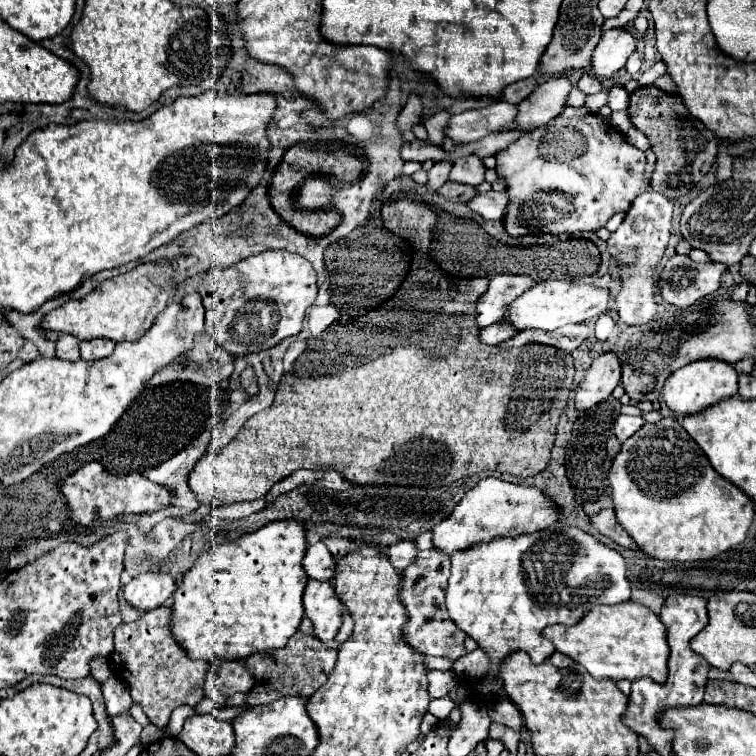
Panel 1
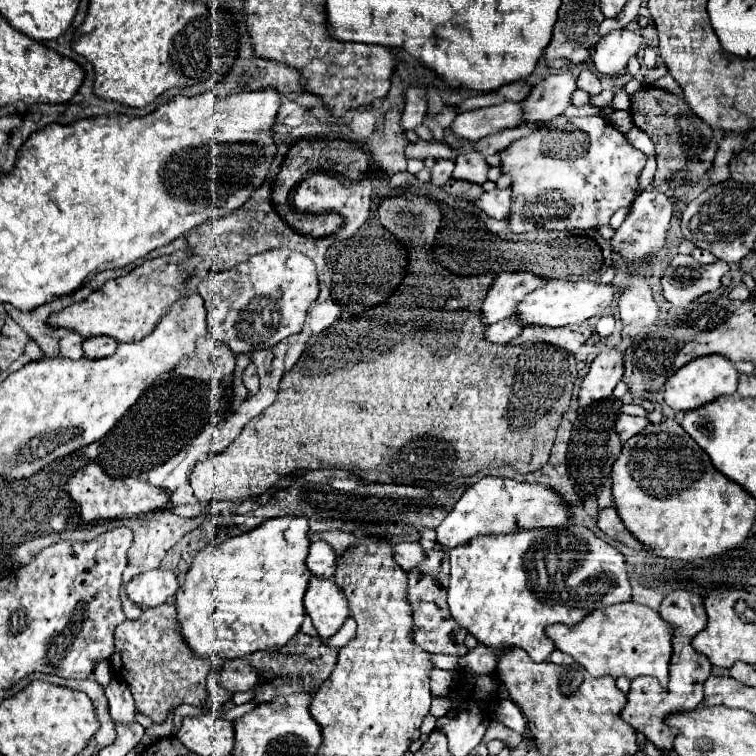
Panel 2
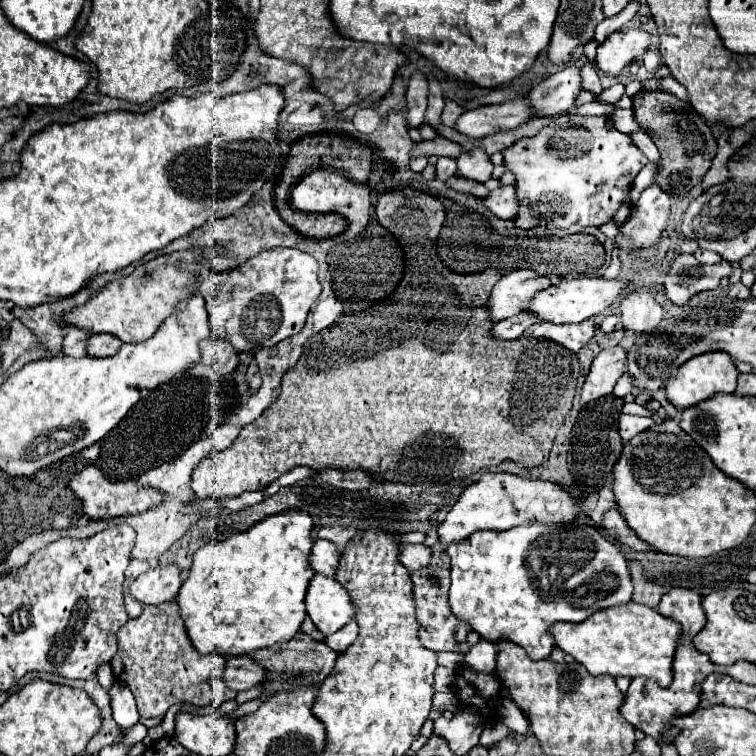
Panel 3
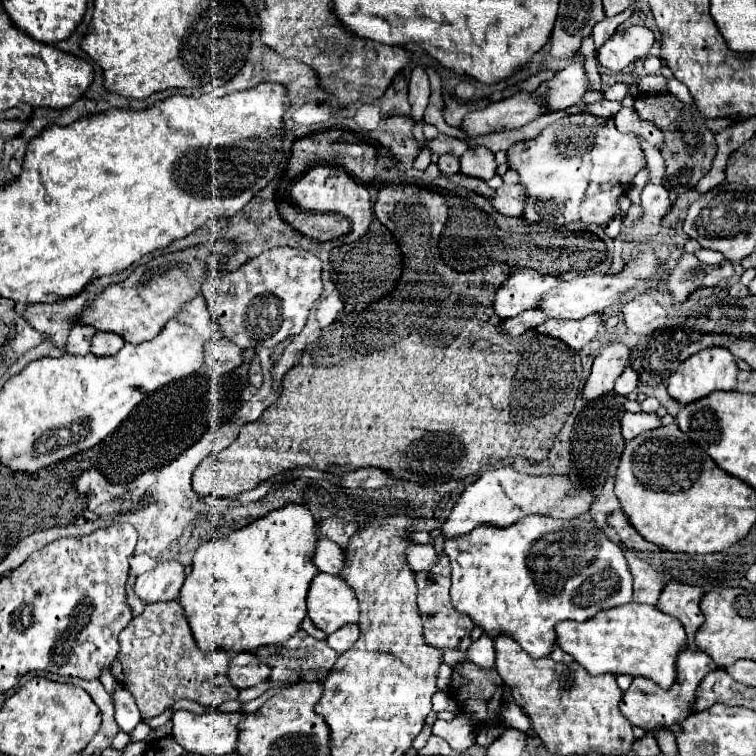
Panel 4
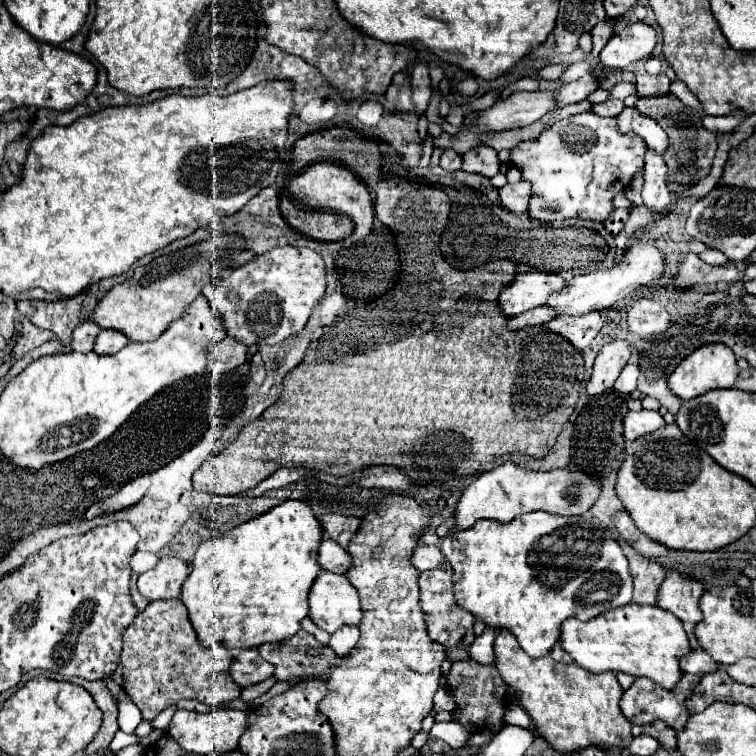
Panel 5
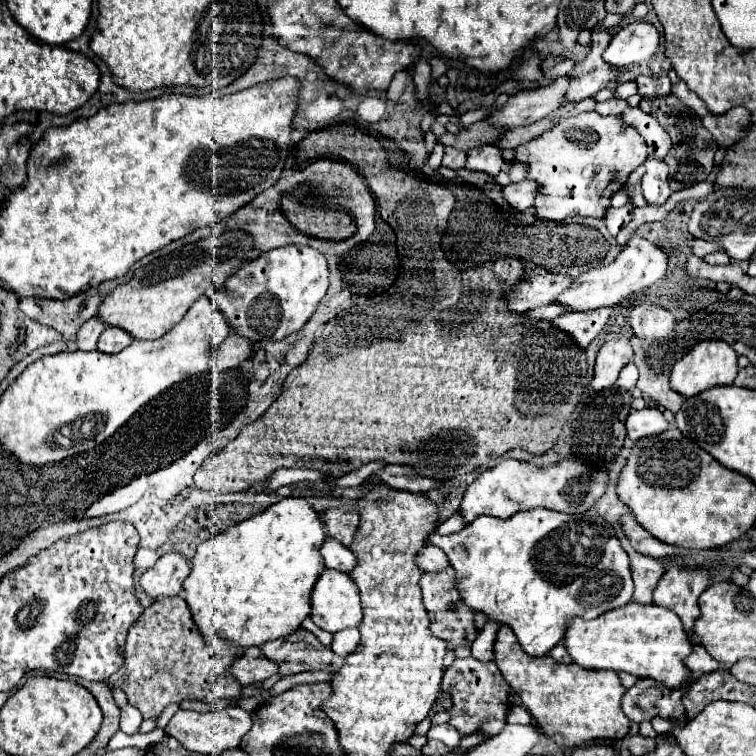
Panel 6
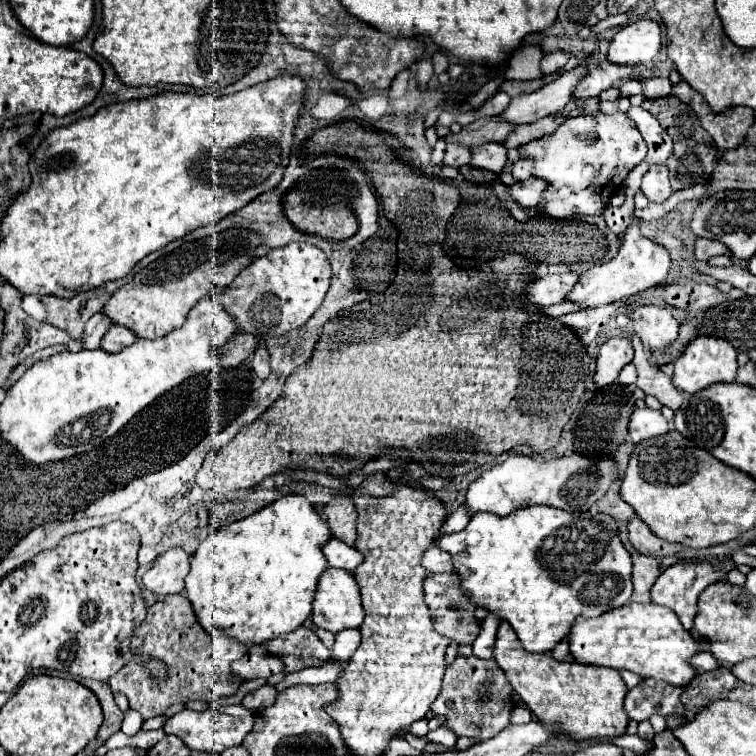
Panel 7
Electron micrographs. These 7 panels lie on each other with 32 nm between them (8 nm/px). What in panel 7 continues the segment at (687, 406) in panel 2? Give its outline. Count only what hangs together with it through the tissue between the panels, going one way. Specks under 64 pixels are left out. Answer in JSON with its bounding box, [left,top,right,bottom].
[672,338,736,394]

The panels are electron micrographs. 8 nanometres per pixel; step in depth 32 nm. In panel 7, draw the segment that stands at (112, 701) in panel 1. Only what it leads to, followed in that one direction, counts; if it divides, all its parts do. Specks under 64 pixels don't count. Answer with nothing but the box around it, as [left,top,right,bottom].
[122,708,144,734]

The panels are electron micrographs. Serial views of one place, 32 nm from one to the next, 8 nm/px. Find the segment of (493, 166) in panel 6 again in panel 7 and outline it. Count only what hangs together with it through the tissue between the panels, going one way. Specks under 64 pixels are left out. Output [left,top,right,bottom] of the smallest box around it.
[468,142,506,174]

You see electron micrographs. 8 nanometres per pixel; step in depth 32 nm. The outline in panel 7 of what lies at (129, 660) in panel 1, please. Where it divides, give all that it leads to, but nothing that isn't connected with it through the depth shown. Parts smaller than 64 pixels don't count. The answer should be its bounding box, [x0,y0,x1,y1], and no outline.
[108,594,246,720]

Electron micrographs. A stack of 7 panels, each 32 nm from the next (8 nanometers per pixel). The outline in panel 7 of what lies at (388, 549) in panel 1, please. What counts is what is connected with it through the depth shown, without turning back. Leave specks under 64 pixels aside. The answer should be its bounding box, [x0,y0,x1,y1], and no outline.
[422,546,454,572]

